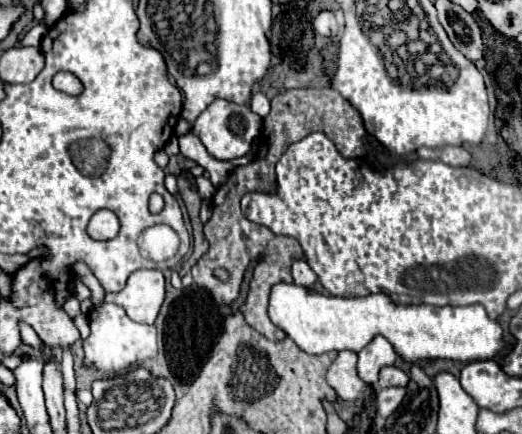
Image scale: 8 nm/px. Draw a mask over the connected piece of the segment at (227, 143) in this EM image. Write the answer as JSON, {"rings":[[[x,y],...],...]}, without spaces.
{"rings":[[[215,99],[193,123],[193,131],[199,135],[207,153],[219,161],[231,161],[243,157],[251,149],[251,141],[261,133],[263,121],[247,105],[237,105],[225,99]]]}

